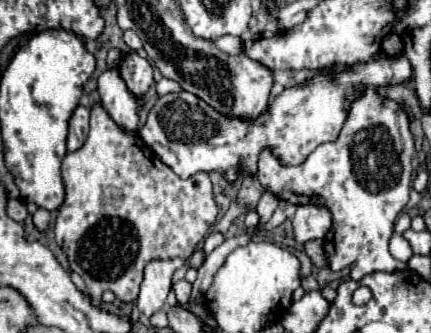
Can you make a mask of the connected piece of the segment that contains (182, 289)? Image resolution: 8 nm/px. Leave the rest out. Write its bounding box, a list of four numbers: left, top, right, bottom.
[174,280,192,304]

